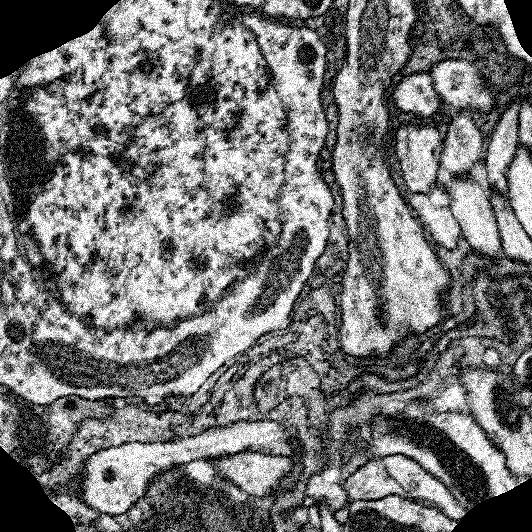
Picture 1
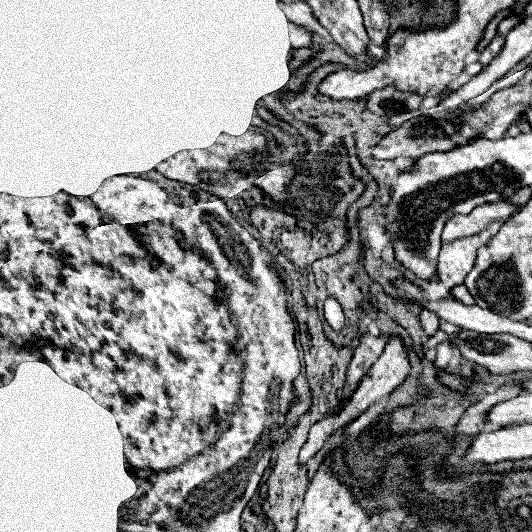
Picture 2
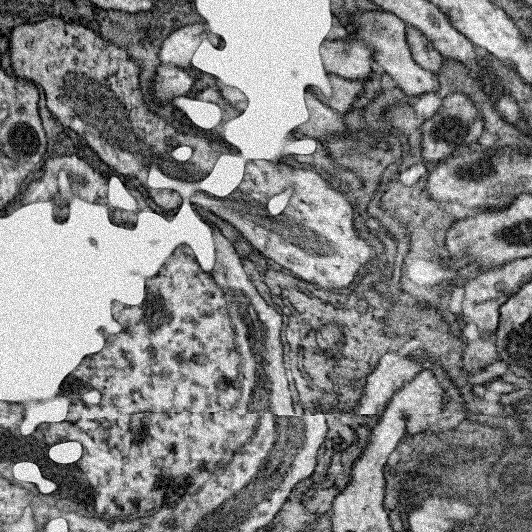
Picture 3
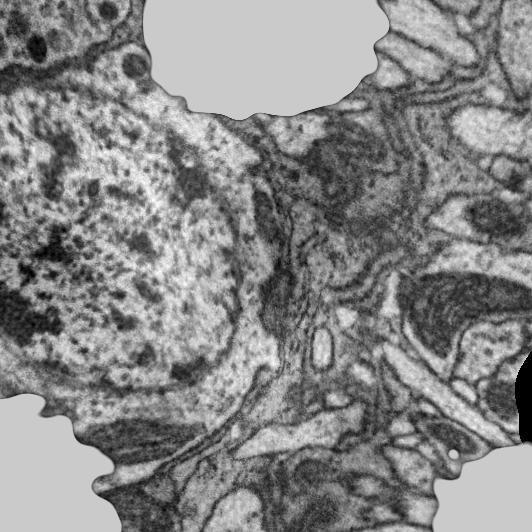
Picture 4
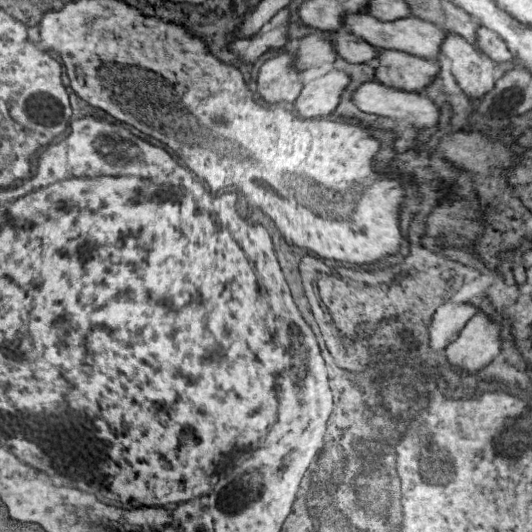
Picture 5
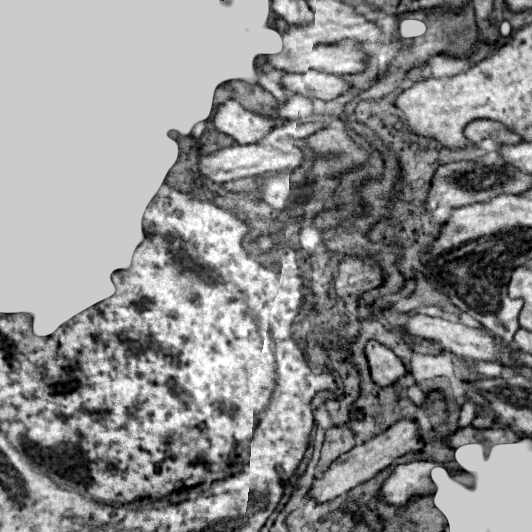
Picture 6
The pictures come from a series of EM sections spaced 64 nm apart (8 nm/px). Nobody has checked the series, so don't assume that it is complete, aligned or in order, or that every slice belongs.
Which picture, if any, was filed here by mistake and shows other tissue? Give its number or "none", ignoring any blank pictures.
none

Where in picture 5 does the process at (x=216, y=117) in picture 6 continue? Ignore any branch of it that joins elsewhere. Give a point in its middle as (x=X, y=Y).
(x=275, y=81)

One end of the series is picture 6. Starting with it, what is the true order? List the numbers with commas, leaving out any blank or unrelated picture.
6, 4, 2, 1, 3, 5

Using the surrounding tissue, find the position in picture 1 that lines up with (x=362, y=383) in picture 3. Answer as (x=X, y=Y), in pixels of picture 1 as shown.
(x=263, y=421)

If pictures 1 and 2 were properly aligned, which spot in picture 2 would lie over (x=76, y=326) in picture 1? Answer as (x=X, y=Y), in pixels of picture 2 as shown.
(x=191, y=469)

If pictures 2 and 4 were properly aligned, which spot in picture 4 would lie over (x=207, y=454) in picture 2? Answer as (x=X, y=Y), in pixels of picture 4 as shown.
(x=163, y=399)

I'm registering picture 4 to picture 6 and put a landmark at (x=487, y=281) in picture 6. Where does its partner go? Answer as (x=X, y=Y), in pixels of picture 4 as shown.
(x=443, y=321)

